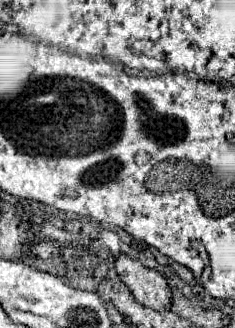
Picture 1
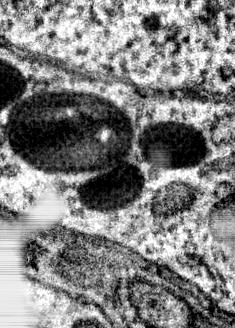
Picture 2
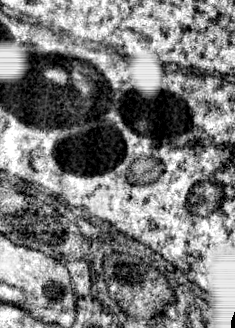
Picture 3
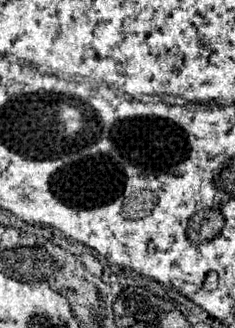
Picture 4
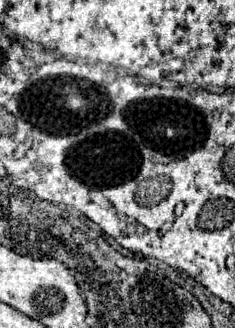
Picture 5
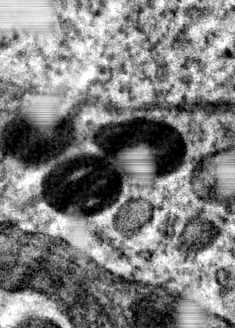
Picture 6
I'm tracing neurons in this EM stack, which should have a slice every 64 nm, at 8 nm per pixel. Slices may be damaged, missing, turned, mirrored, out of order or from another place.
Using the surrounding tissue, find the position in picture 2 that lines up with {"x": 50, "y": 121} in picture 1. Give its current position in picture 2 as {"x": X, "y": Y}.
{"x": 61, "y": 137}

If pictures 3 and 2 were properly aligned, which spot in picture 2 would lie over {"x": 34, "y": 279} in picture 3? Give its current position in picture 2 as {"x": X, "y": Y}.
{"x": 64, "y": 321}

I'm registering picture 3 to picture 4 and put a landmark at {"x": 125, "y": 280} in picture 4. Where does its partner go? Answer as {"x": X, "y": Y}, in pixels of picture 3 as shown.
{"x": 119, "y": 251}

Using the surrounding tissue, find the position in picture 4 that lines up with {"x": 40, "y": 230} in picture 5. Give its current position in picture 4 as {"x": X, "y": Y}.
{"x": 25, "y": 252}

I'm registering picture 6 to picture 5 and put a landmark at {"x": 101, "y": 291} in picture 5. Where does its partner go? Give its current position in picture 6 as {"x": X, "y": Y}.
{"x": 95, "y": 318}

